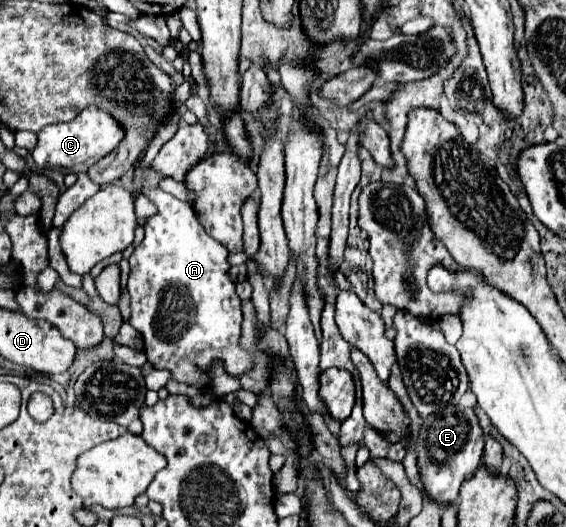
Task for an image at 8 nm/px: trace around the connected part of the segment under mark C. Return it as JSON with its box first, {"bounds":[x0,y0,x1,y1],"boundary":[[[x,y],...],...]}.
{"bounds":[31,107,125,173],"boundary":[[[87,107],[69,123],[53,123],[37,133],[37,145],[31,151],[39,167],[51,167],[63,173],[85,173],[93,163],[109,155],[125,137],[123,127],[107,111],[99,107]]]}

